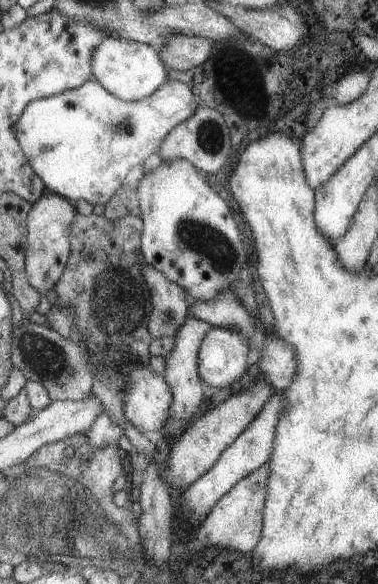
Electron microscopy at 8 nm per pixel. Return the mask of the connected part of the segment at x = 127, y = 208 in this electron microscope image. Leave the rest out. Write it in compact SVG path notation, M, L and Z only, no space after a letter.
M142 164L136 165L131 169L124 184L112 199L105 204L103 215L108 220L119 219L126 215L140 215L142 209L138 200L138 185L143 176Z

